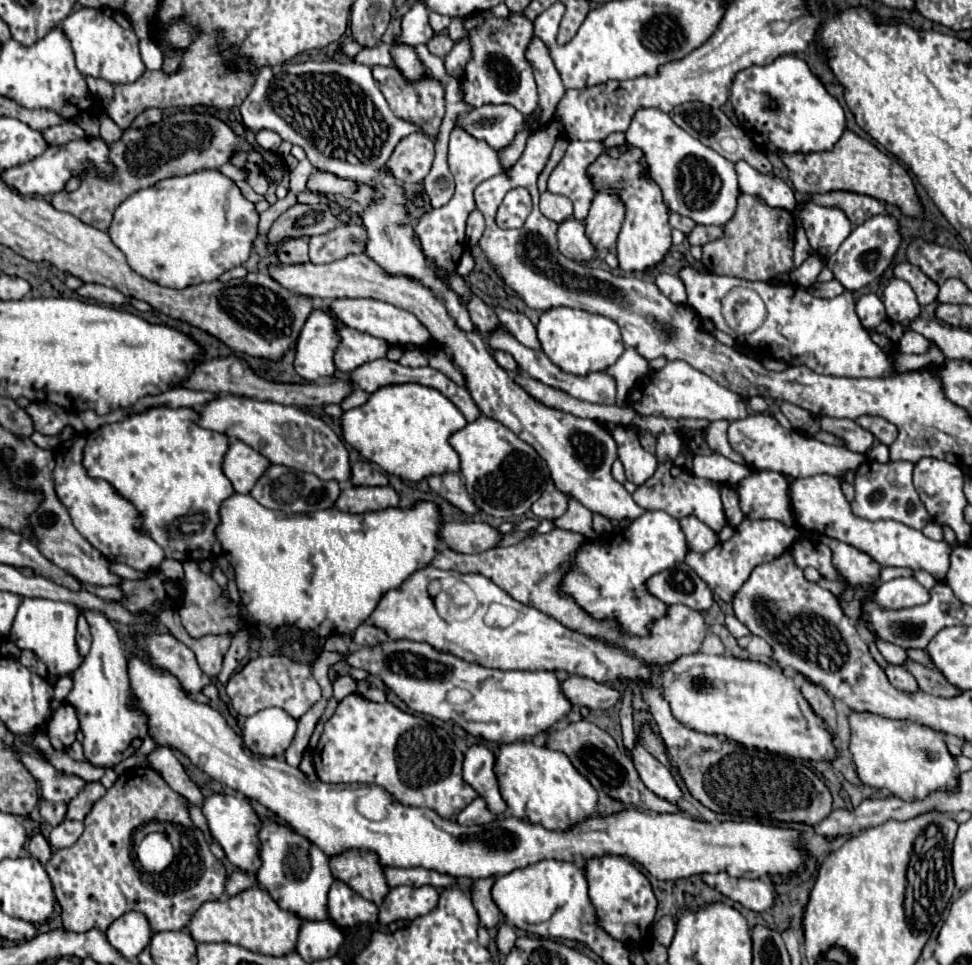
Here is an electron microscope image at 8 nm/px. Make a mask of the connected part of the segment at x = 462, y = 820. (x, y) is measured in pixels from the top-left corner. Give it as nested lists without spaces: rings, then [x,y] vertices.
[[[480,796],[476,800],[472,800],[456,818],[458,824],[466,824],[466,826],[470,826],[470,824],[486,824],[486,822],[494,822],[494,820],[496,820],[496,816],[486,808],[484,798],[480,798]]]

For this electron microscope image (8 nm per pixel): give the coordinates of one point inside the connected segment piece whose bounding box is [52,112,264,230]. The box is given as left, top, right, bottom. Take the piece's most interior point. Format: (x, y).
(186, 142)

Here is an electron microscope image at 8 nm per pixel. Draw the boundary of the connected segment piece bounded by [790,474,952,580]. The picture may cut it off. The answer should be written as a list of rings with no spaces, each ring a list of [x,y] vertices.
[[[816,474],[808,478],[790,480],[790,500],[796,516],[796,524],[802,532],[810,534],[822,534],[828,538],[842,540],[844,544],[854,544],[854,548],[866,552],[872,556],[880,568],[896,566],[896,568],[912,568],[912,570],[926,570],[934,574],[938,580],[944,580],[948,566],[950,566],[950,552],[952,546],[948,546],[944,540],[934,542],[926,538],[920,530],[914,530],[906,524],[894,522],[894,520],[862,520],[854,516],[848,500],[844,498],[840,478]]]

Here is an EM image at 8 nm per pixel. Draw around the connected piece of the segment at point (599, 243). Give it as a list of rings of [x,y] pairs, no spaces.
[[[610,190],[598,192],[586,218],[586,234],[598,250],[608,250],[616,244],[624,218],[626,204],[622,204],[622,194]]]

